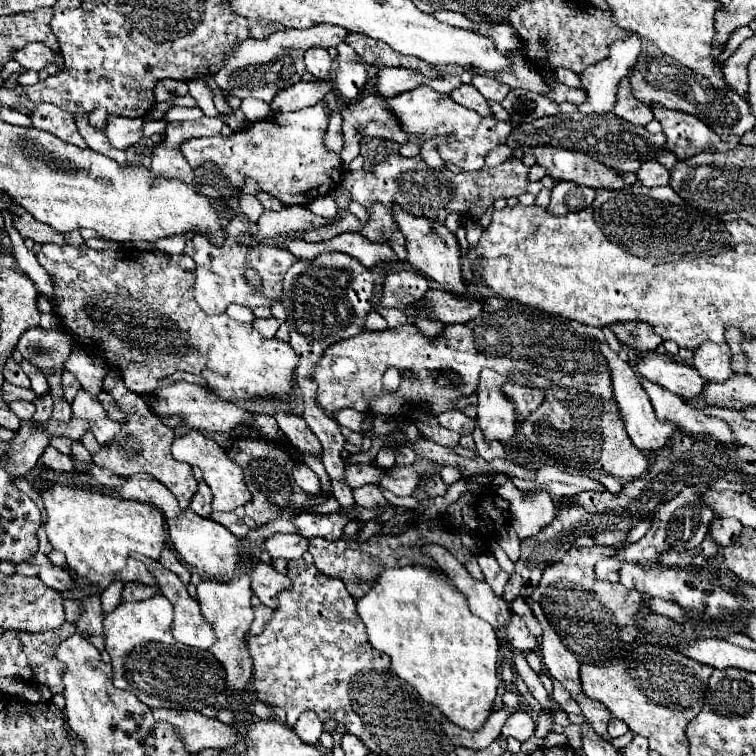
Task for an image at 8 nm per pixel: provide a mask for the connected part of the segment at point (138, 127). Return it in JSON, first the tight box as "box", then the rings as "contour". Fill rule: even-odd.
{"box":[106,118,144,150],"contour":[[[108,118],[106,136],[112,146],[126,150],[128,146],[138,144],[144,138],[142,124],[142,118]]]}

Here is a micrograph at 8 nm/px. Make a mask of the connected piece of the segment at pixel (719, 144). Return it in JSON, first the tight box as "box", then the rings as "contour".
{"box":[650,102,738,160],"contour":[[[652,102],[650,108],[654,118],[662,124],[662,132],[666,134],[664,148],[674,152],[678,160],[692,158],[692,154],[702,152],[706,146],[714,146],[720,152],[728,152],[738,146],[738,136],[718,136],[692,114],[670,110],[656,102]]]}

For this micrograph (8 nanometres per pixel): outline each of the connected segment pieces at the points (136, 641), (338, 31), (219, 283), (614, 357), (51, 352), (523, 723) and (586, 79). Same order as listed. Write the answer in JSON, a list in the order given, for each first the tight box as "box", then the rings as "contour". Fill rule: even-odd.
[{"box":[104,594,226,710],"contour":[[[162,594],[144,602],[120,604],[104,618],[104,644],[112,658],[116,686],[134,692],[150,708],[202,710],[226,690],[224,668],[212,654],[180,646],[170,634],[170,624],[172,604]]]},{"box":[214,23,348,104],"contour":[[[320,23],[306,30],[282,30],[274,32],[262,40],[248,40],[236,48],[236,54],[226,58],[226,64],[220,72],[214,74],[214,82],[222,90],[230,90],[238,98],[258,98],[266,104],[272,102],[272,94],[276,90],[284,90],[284,86],[292,86],[292,82],[300,82],[304,74],[304,52],[316,46],[330,48],[342,42],[348,32],[340,26]]]},{"box":[184,218,298,316],"contour":[[[234,218],[228,226],[224,226],[224,244],[222,246],[214,246],[210,242],[208,234],[202,234],[200,240],[190,240],[186,244],[184,252],[196,262],[194,298],[198,302],[198,306],[210,316],[224,314],[230,304],[256,308],[256,306],[272,306],[274,302],[280,302],[282,300],[284,274],[298,260],[286,248],[256,242],[256,238],[252,238],[246,232],[246,226],[240,218]],[[246,268],[254,268],[258,272],[258,278],[262,282],[260,290],[256,290],[246,280],[246,276],[244,276]]]},{"box":[600,344,676,452],"contour":[[[600,344],[600,350],[602,354],[606,356],[608,360],[608,366],[612,370],[612,386],[614,386],[614,398],[620,406],[620,412],[622,412],[622,418],[624,418],[624,426],[626,426],[626,434],[630,436],[632,444],[642,450],[642,452],[652,452],[652,450],[660,450],[660,448],[666,448],[670,444],[670,436],[674,434],[676,430],[676,424],[674,422],[660,422],[652,410],[652,404],[648,402],[648,396],[644,394],[644,388],[640,386],[638,378],[634,376],[632,368],[628,366],[628,362],[620,360],[616,352],[612,352],[608,348],[608,344]]]},{"box":[18,326,72,422],"contour":[[[34,326],[18,340],[18,352],[24,356],[24,360],[30,360],[40,372],[46,376],[50,386],[50,396],[54,400],[52,418],[67,422],[72,418],[71,405],[60,392],[60,380],[64,362],[68,358],[68,334],[62,334],[62,330],[56,328],[40,328]]]},{"box":[502,710,536,742],"contour":[[[518,710],[518,712],[514,712],[514,714],[508,716],[508,720],[506,720],[504,728],[502,728],[502,736],[504,736],[504,738],[514,736],[516,740],[526,742],[526,740],[534,734],[534,728],[536,728],[534,718],[532,718],[528,712]]]},{"box":[578,36,640,114],"contour":[[[630,36],[610,46],[610,54],[604,62],[588,66],[580,74],[586,100],[578,106],[582,114],[604,114],[616,104],[618,82],[626,78],[640,54],[640,36]]]}]

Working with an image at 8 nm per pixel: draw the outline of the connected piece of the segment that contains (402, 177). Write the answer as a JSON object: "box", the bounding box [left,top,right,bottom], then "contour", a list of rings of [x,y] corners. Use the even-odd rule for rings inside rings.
{"box":[342,154,528,222],"contour":[[[390,154],[384,162],[376,164],[372,170],[356,170],[356,172],[344,172],[342,176],[342,188],[348,190],[350,200],[362,204],[368,214],[370,206],[380,202],[388,210],[398,204],[406,212],[430,220],[444,222],[448,214],[458,212],[466,218],[478,220],[484,216],[486,208],[492,206],[496,198],[510,198],[520,196],[526,192],[528,184],[528,166],[520,158],[510,158],[494,168],[480,168],[474,172],[450,172],[448,168],[428,168],[420,156],[416,158],[404,158],[400,154]]]}

